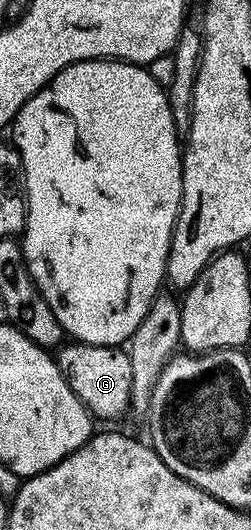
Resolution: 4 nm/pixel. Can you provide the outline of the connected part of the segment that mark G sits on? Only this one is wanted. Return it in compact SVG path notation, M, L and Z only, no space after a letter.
M68 341L60 352L55 352L54 358L70 389L74 389L76 396L97 420L116 419L119 415L129 414L132 405L132 370L127 350L120 347L89 347L86 343Z

